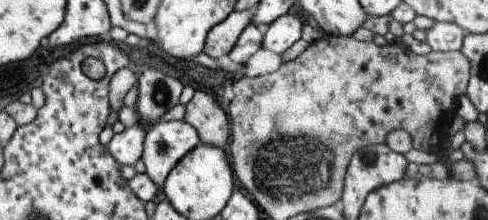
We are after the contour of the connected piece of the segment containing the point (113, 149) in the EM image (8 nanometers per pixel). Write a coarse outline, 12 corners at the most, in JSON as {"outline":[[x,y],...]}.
{"outline":[[145,127],[114,134],[105,148],[118,165],[141,159]]}

